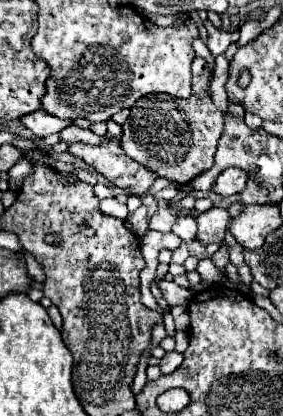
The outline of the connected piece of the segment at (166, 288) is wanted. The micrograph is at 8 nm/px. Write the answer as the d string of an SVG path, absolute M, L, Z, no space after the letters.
M162 279L158 287L160 287L162 297L166 299L166 303L168 303L170 307L174 307L174 305L182 305L182 307L186 307L186 305L190 303L190 299L192 299L190 289L184 289L184 287L176 285L174 281L166 281L166 279Z

